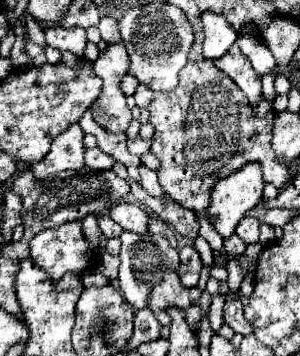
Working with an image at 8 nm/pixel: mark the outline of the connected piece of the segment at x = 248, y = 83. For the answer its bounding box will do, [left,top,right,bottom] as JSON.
[214,44,262,108]

